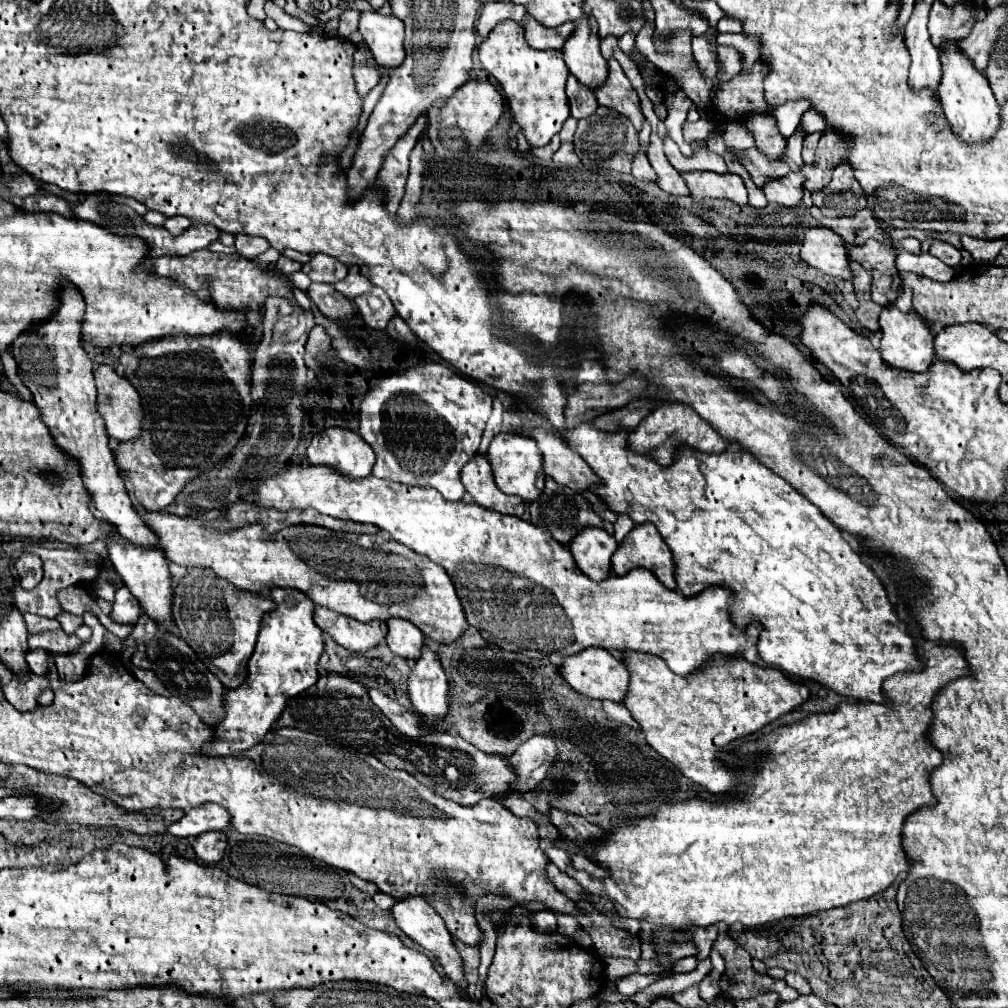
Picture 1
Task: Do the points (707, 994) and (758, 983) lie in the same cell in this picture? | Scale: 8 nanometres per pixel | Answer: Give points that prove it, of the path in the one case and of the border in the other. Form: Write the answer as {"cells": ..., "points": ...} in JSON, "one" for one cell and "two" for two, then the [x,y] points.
{"cells":"two","points":[[713,948],[720,952],[725,961],[725,973],[721,978],[719,986],[721,994],[724,994],[725,998],[729,998],[730,1001]]}

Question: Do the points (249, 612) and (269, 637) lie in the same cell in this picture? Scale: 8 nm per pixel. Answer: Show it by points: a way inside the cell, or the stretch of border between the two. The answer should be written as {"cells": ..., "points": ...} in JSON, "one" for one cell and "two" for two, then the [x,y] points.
{"cells":"two","points":[[241,684],[244,684],[245,678],[248,678],[249,660],[257,643],[262,619],[268,611],[274,610],[276,606],[276,602],[268,593]]}

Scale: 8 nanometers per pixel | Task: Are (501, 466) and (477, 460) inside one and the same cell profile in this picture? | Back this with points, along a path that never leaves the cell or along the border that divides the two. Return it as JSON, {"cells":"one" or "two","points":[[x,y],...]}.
{"cells":"two","points":[[485,455],[496,487],[506,495],[515,495],[517,498],[521,498],[528,505]]}

